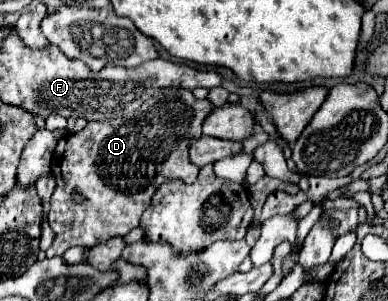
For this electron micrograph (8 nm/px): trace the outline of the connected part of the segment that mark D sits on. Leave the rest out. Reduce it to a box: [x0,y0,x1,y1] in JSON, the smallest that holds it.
[47,89,215,255]

